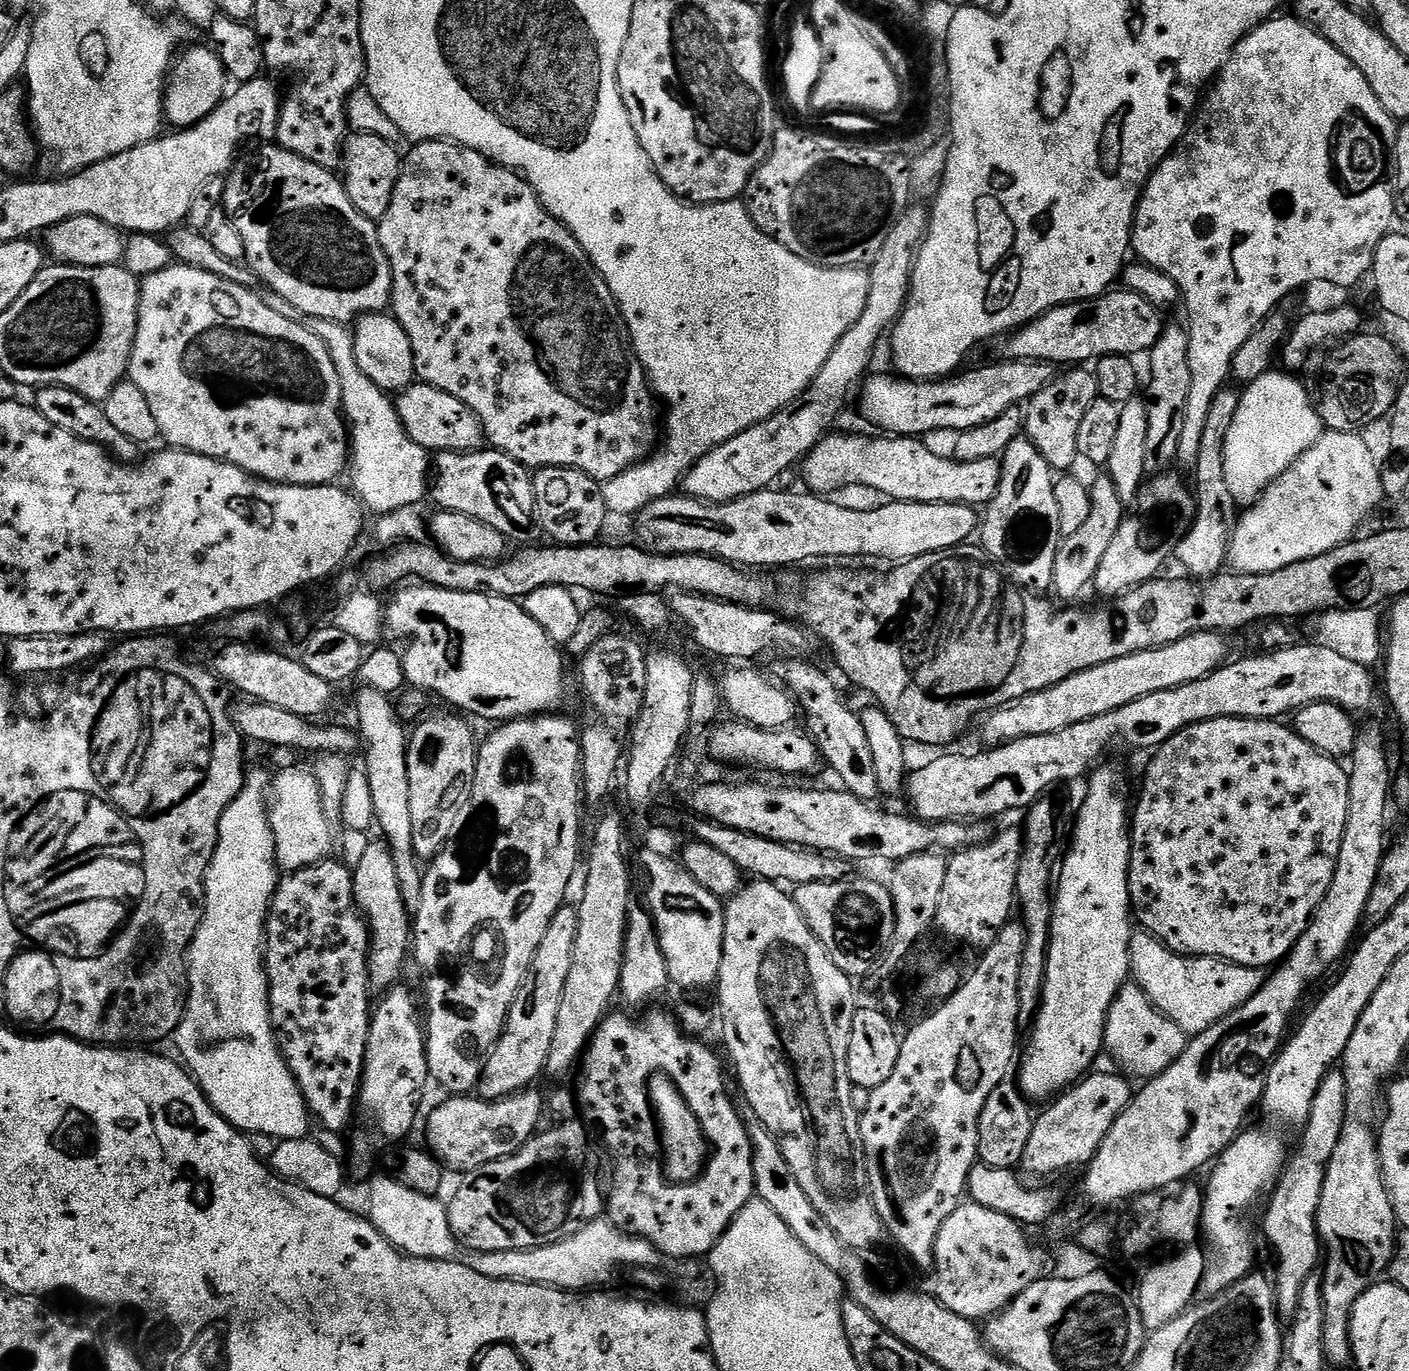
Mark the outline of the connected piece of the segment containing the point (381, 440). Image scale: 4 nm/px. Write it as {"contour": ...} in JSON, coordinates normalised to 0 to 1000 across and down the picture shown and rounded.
{"contour":[[[190,211],[184,212],[185,220],[195,226],[199,232],[206,232],[206,235],[211,235],[216,241],[220,241],[223,247],[226,247],[233,253],[234,264],[237,264],[237,270],[240,270],[240,279],[243,281],[243,296],[246,309],[248,310],[248,347],[250,344],[249,358],[259,371],[292,371],[297,368],[298,364],[305,359],[305,330],[297,325],[288,317],[288,311],[282,305],[279,290],[272,286],[254,268],[254,261],[251,261],[251,240],[246,236],[234,235],[229,232],[223,232],[214,229],[211,223],[206,223],[200,214]]]}

